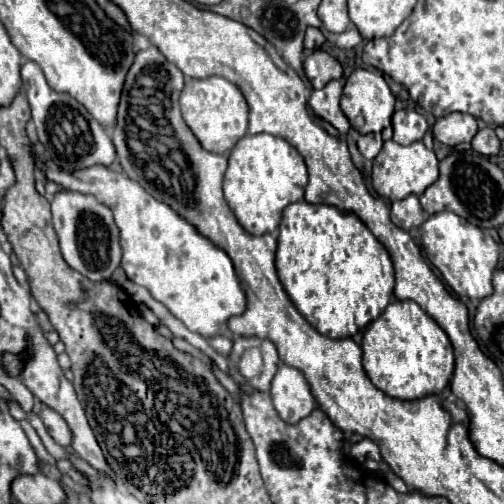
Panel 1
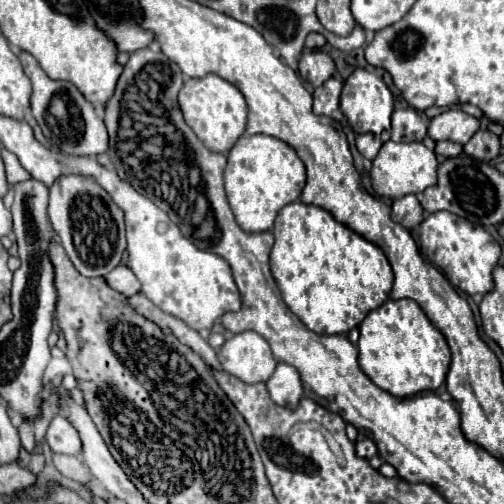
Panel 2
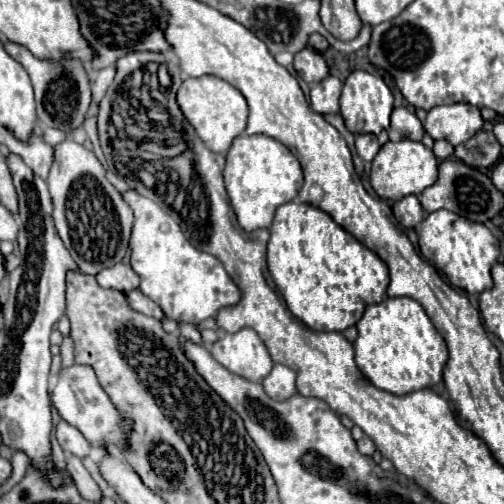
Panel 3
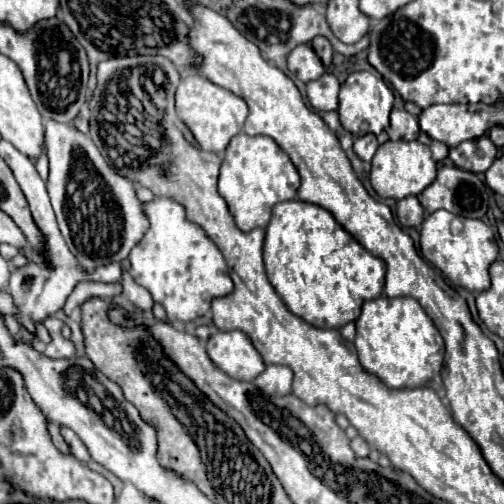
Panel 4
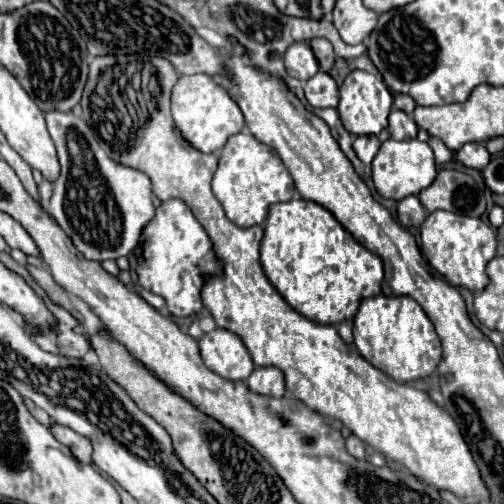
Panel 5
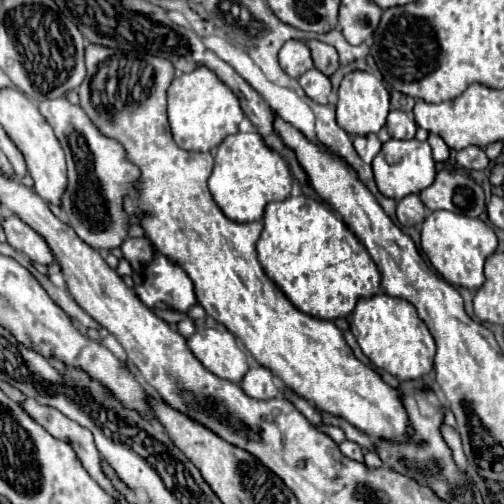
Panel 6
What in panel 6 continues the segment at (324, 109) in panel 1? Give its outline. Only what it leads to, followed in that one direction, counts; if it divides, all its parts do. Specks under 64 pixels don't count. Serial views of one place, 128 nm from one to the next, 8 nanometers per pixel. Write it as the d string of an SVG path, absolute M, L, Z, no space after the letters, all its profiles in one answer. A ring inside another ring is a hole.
M312 68L312 70L304 72L298 78L298 82L310 100L314 100L316 104L328 104L328 94L332 92L332 84L330 84L328 76L324 76L320 70Z

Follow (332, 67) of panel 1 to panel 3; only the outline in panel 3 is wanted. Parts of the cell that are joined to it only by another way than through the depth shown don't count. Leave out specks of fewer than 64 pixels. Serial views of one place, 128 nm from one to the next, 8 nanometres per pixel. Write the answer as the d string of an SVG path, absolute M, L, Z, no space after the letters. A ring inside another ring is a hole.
M304 48L294 58L294 68L300 74L300 78L308 84L320 82L328 76L328 64L324 56L312 48Z

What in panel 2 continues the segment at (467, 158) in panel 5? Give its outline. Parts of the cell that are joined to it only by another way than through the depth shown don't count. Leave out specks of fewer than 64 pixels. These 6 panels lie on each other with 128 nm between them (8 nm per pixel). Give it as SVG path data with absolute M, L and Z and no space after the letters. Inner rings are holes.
M478 130L466 144L464 152L476 160L490 162L500 152L500 138L488 130Z

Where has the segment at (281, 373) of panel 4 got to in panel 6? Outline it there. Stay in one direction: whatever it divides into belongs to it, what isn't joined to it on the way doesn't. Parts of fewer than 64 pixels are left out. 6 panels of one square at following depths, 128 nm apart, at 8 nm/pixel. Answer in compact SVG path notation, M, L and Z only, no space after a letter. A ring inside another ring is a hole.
M254 364L248 370L248 374L242 378L240 386L250 398L256 398L256 400L268 400L268 398L278 396L278 386L274 382L272 372L258 364Z

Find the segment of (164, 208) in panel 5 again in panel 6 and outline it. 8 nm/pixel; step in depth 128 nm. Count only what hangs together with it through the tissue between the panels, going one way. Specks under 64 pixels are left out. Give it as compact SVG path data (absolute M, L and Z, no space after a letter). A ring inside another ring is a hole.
M154 254L152 262L144 268L142 284L136 286L134 292L148 308L152 308L156 302L166 302L176 312L188 312L192 306L198 304L196 302L196 294L194 294L194 284L190 280L190 276L176 262L172 262L164 254Z

